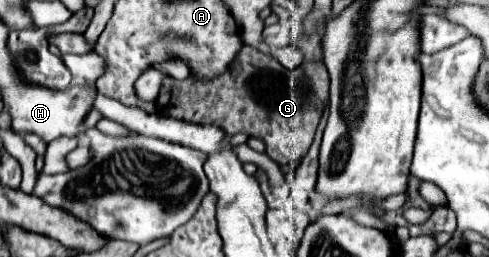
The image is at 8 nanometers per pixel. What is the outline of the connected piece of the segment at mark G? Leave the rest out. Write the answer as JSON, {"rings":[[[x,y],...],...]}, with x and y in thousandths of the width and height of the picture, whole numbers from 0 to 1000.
{"rings":[[[499,179],[474,249],[474,296],[466,272],[442,311],[413,327],[389,304],[356,311],[339,296],[319,381],[319,444],[397,482],[438,482],[466,529],[499,514],[503,529],[540,545],[544,599],[560,630],[573,638],[573,615],[605,630],[638,560],[658,428],[671,397],[671,327],[671,280],[658,241],[618,241],[609,272],[589,280],[560,218]]]}

